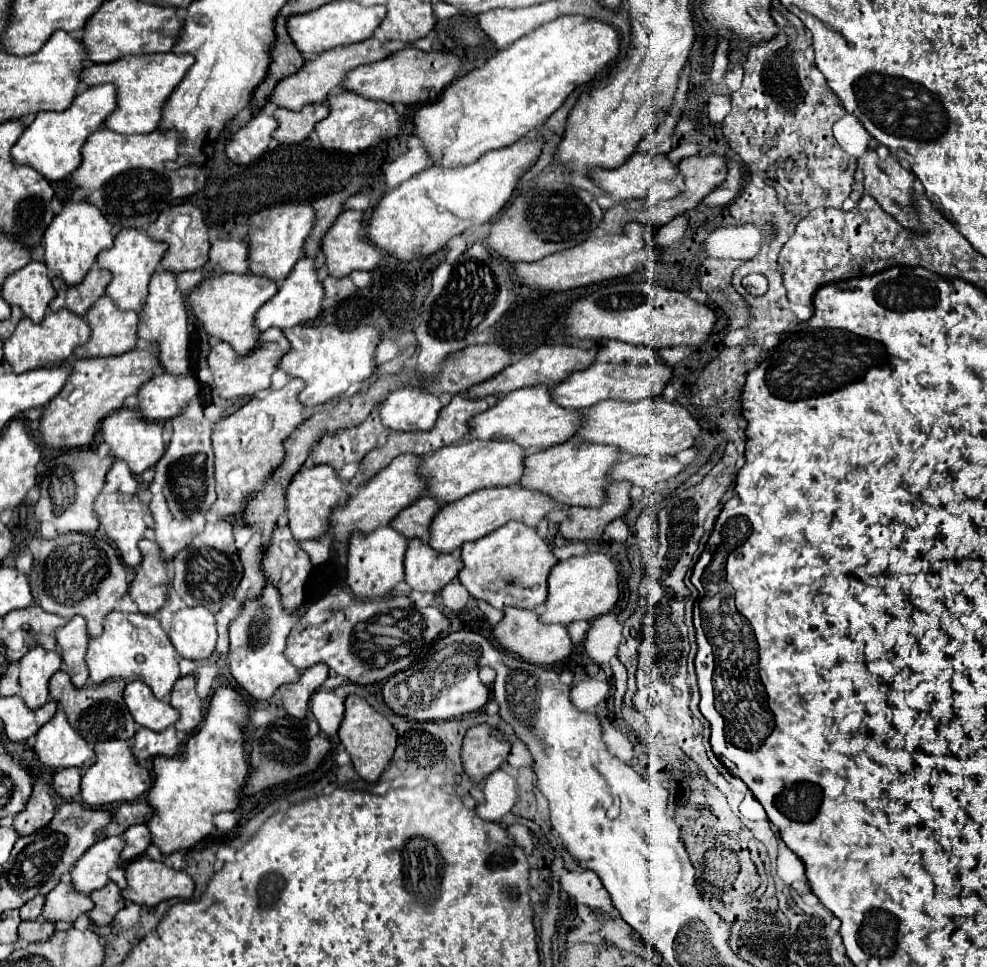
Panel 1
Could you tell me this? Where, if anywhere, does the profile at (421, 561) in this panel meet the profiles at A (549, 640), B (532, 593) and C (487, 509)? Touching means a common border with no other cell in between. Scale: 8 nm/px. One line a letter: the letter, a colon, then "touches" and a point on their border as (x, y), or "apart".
A: apart
B: touches (461, 567)
C: touches (438, 551)

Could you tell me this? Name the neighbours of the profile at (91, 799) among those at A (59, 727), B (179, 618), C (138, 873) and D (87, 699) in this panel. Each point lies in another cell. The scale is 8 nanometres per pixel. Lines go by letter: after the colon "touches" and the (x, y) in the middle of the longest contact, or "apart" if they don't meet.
A: touches (95, 759)
B: apart
C: apart
D: touches (109, 739)

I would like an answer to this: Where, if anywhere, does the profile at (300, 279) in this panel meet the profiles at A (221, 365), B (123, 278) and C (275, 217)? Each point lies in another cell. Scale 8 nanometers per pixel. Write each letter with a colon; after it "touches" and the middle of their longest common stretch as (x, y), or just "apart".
A: touches (271, 327)
B: apart
C: touches (290, 270)

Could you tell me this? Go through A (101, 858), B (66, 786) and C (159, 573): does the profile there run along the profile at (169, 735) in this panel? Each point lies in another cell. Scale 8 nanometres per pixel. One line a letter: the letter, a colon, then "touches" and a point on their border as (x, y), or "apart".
A: apart
B: apart
C: apart

